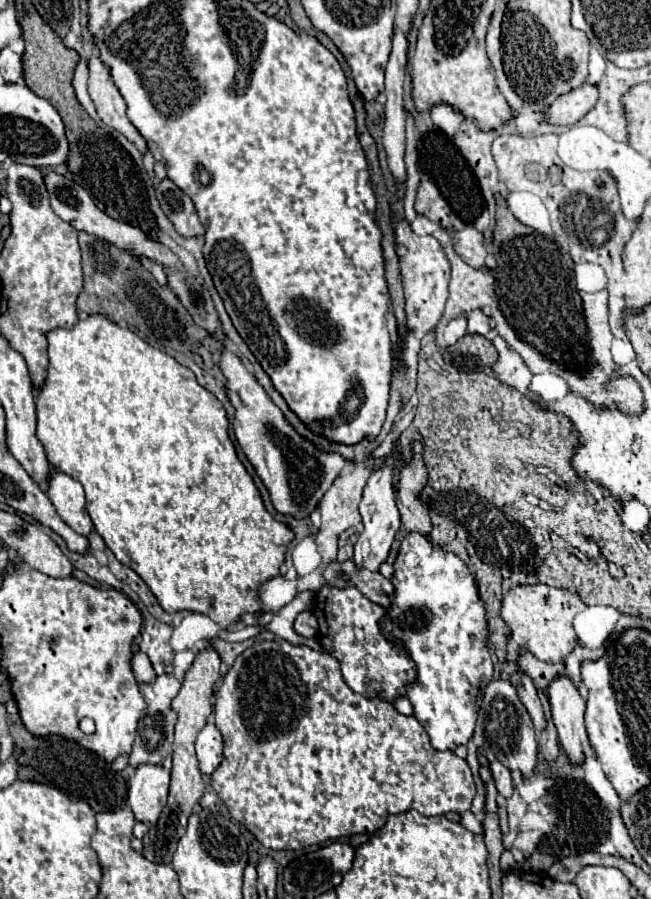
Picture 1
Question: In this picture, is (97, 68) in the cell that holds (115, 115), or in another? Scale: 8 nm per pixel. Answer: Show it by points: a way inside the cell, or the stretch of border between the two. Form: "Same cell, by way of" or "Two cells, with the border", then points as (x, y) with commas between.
Same cell, by way of (113, 114)

